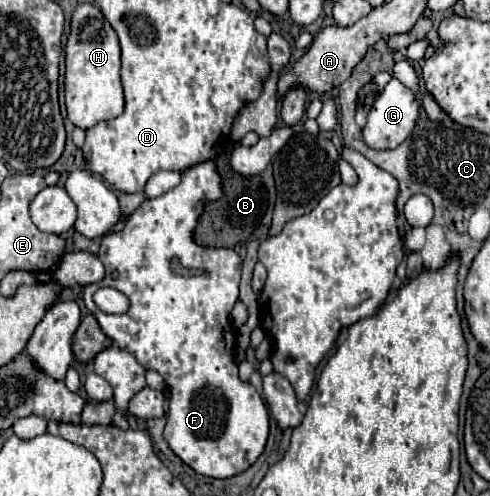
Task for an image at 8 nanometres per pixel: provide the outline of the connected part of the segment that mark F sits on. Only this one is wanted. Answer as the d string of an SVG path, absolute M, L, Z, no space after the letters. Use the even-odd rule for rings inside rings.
M212 160L208 162L202 162L202 164L196 164L192 168L188 168L184 174L182 174L182 182L180 186L176 186L174 190L158 196L158 198L152 198L152 200L146 200L126 222L126 226L120 230L120 232L112 232L112 234L106 234L104 240L102 240L102 246L100 246L100 252L98 252L98 258L100 262L104 264L106 268L106 278L100 280L98 284L88 284L84 288L84 304L86 308L96 316L100 328L104 330L104 334L116 342L116 346L120 350L126 350L130 354L136 356L136 360L146 368L146 370L154 370L158 372L168 390L170 390L170 400L168 400L168 416L166 416L166 428L164 428L164 440L168 442L168 446L172 448L172 452L182 460L186 462L192 470L196 470L198 474L202 476L210 476L210 478L232 478L236 474L242 474L244 470L248 470L256 460L258 456L264 452L264 446L266 446L266 440L268 440L268 408L262 400L262 396L256 392L256 388L250 384L250 382L242 382L240 376L238 376L238 364L234 360L234 328L230 324L230 310L234 308L234 302L238 300L238 284L240 284L240 266L242 266L242 258L230 250L230 248L200 248L196 246L196 242L192 240L192 232L194 232L205 203L208 200L216 200L222 196L222 186L220 186L220 176L216 172L216 166ZM112 272L118 272L120 276L114 280L110 274ZM102 286L110 286L110 288L116 288L120 290L128 300L130 300L130 308L128 312L120 314L120 316L110 316L110 314L104 314L96 308L96 304L92 302L92 294L102 288Z

